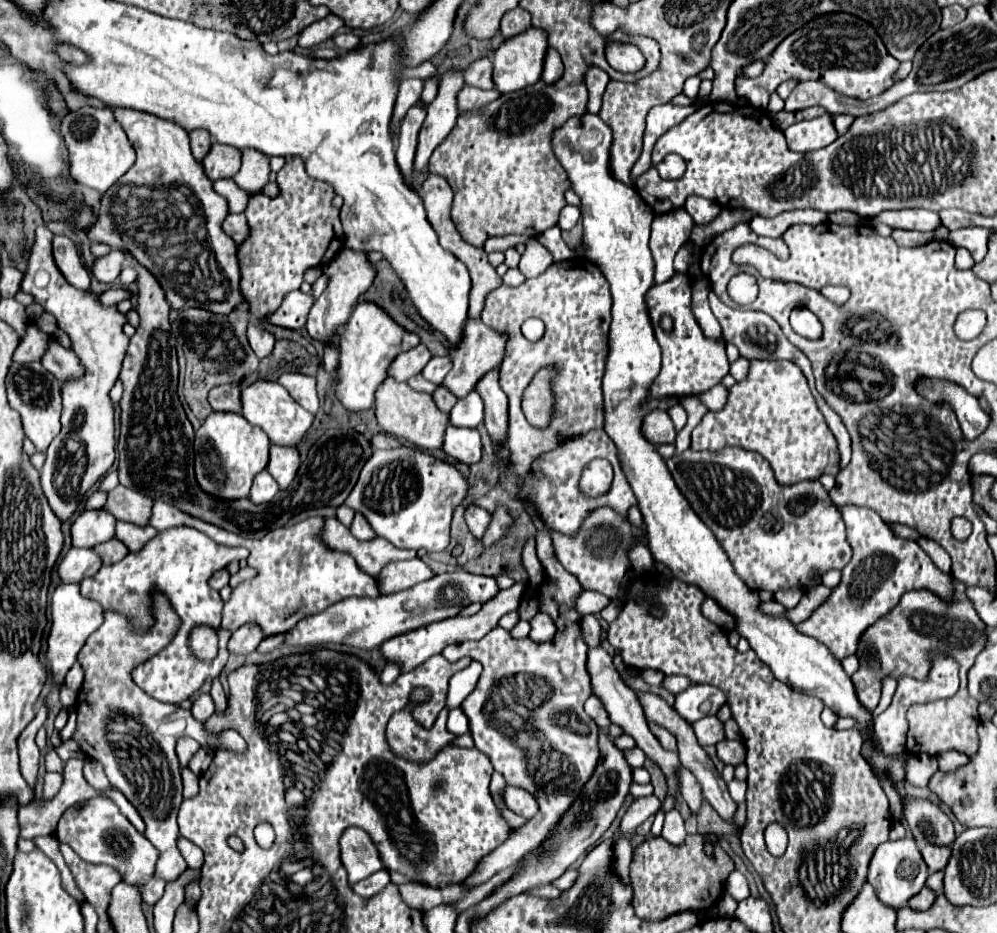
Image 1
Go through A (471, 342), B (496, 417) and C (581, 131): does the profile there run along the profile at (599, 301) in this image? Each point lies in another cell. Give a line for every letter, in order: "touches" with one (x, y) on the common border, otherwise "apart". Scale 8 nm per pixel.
A: touches (502, 331)
B: touches (508, 406)
C: touches (608, 333)

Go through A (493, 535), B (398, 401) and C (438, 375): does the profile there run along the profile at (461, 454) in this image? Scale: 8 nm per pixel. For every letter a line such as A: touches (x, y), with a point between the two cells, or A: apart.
A: apart
B: touches (444, 435)
C: apart

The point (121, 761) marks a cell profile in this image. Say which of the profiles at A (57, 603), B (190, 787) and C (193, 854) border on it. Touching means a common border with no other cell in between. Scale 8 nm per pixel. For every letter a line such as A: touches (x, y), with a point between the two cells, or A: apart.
A: touches (91, 634)
B: touches (182, 782)
C: touches (181, 853)

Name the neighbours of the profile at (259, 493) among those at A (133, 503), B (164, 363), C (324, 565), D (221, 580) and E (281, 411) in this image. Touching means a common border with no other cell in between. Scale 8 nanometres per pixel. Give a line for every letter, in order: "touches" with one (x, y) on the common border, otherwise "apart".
A: apart
B: touches (263, 503)
C: apart
D: apart
E: apart

